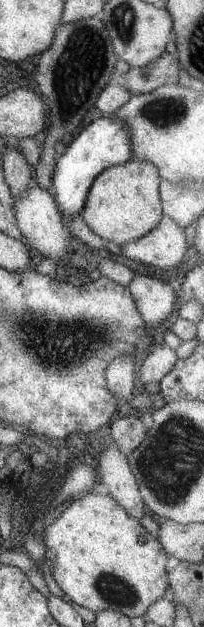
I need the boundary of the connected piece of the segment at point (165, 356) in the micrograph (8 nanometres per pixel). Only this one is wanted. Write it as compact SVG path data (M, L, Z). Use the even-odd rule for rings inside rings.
M155 345L152 352L139 363L139 368L135 372L134 378L140 383L138 386L144 386L145 383L158 383L167 372L173 368L177 356L175 351L167 345Z

